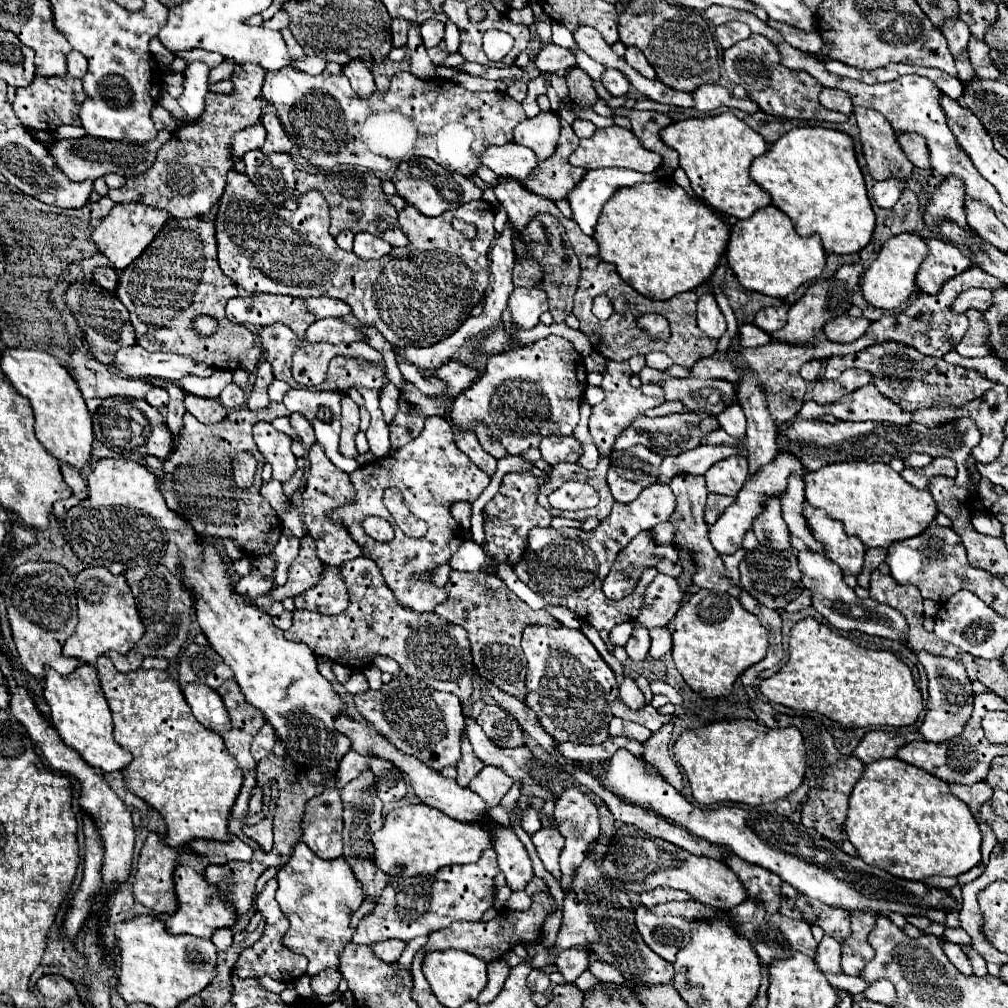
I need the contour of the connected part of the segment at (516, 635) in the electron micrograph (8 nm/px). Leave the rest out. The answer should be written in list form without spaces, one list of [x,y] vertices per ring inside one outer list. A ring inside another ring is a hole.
[[[451,572],[449,582],[445,584],[445,592],[447,592],[447,600],[443,604],[437,606],[437,614],[441,618],[447,618],[453,624],[459,624],[461,628],[467,630],[469,636],[469,644],[471,644],[471,654],[473,654],[473,664],[477,668],[477,672],[487,678],[489,682],[493,682],[497,688],[505,690],[507,694],[515,696],[515,698],[525,698],[527,688],[525,688],[525,676],[527,676],[527,660],[525,654],[521,650],[521,632],[527,624],[553,624],[557,620],[553,620],[549,614],[541,612],[541,610],[533,610],[529,606],[525,606],[525,602],[521,602],[507,586],[503,580],[499,580],[497,576],[491,574],[483,574],[483,572]]]

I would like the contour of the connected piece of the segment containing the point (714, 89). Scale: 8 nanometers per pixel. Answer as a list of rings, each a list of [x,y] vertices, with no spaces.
[[[705,84],[699,86],[693,92],[695,98],[695,108],[701,112],[713,112],[719,108],[737,108],[747,114],[753,114],[759,110],[759,106],[747,96],[747,98],[735,98],[727,88],[719,84]]]

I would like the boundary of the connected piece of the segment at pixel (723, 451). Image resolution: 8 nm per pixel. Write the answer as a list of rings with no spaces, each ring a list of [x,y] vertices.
[[[699,446],[697,450],[689,450],[685,454],[679,454],[677,458],[665,458],[661,464],[659,480],[661,484],[669,484],[677,474],[705,474],[715,462],[729,458],[737,454],[731,446]]]

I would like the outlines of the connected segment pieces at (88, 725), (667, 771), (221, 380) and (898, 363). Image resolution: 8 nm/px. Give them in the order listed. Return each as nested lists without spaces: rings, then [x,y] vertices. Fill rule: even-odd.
[[[81,664],[69,676],[61,676],[53,668],[45,668],[45,692],[43,698],[51,708],[51,720],[57,728],[63,742],[73,746],[79,754],[83,754],[85,762],[103,772],[125,770],[131,764],[131,752],[123,750],[113,738],[113,720],[103,690],[99,686],[99,678],[93,666]]]
[[[665,724],[659,732],[655,732],[643,746],[645,746],[645,762],[657,770],[657,774],[663,776],[665,782],[677,788],[679,794],[683,794],[683,776],[677,768],[677,764],[669,756],[669,740],[671,740],[673,724]]]
[[[219,370],[209,378],[185,378],[185,382],[179,382],[187,394],[197,394],[197,396],[207,396],[207,398],[219,398],[221,390],[233,382],[233,372],[229,370]]]
[[[895,340],[869,346],[855,354],[829,358],[827,368],[825,368],[825,378],[835,380],[841,376],[841,372],[849,368],[867,370],[873,376],[873,386],[889,400],[893,398],[893,402],[905,412],[935,408],[939,402],[945,402],[951,406],[963,406],[969,400],[981,398],[987,390],[995,386],[995,382],[991,382],[989,378],[985,378],[985,374],[973,368],[947,364],[943,358],[925,356],[919,350],[907,346],[905,342],[895,342]]]

